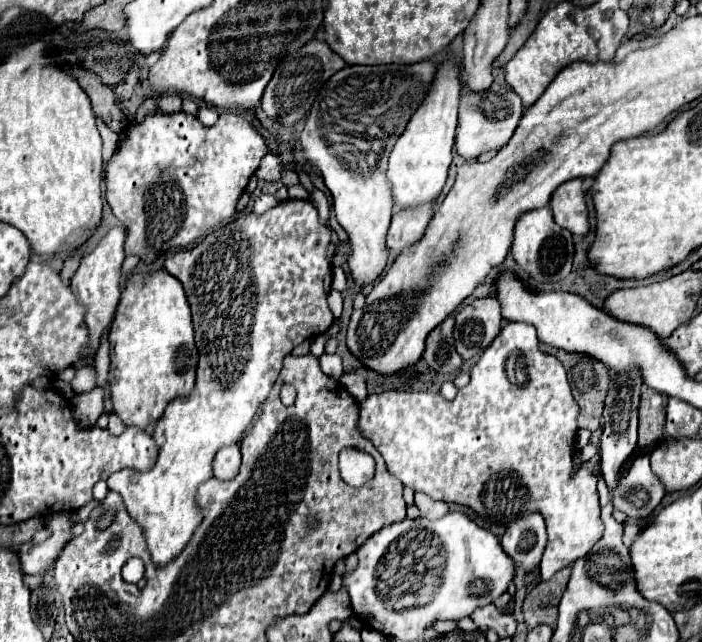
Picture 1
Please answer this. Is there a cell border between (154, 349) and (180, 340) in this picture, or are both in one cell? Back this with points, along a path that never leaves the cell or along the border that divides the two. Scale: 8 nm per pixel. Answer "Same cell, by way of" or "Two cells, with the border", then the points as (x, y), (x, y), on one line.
Same cell, by way of (166, 338)

